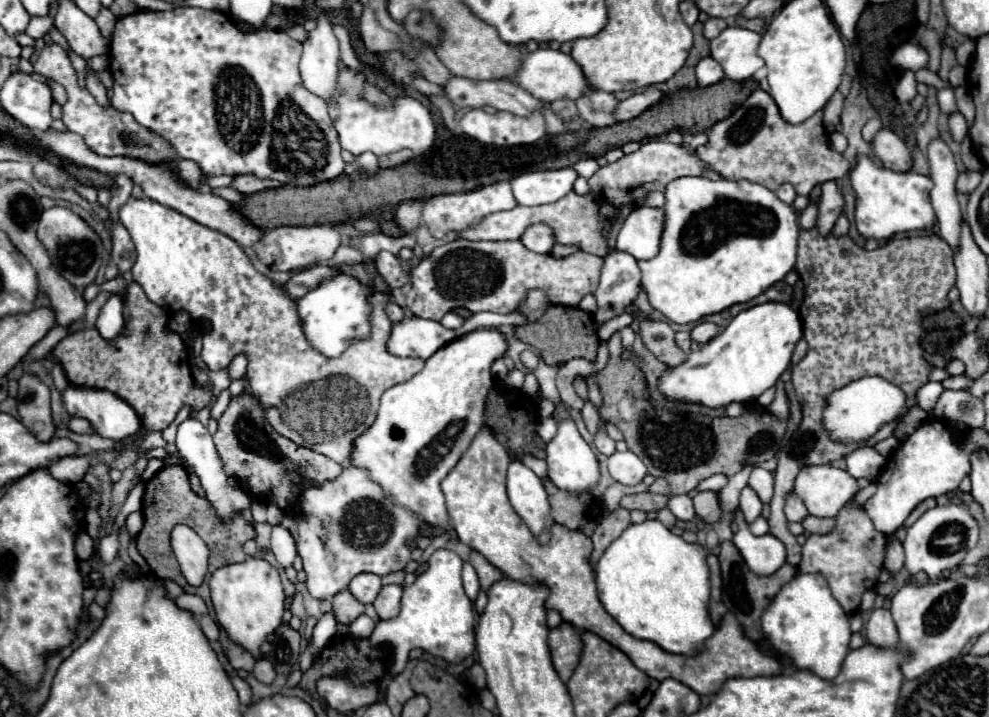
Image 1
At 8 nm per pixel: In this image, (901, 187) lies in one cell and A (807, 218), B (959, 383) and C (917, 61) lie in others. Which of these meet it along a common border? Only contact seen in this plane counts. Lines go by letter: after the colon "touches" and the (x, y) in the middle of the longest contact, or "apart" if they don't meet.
A: apart
B: apart
C: apart

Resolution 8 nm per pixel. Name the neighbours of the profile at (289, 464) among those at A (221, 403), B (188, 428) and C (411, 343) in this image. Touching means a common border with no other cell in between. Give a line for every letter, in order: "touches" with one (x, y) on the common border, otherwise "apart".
A: touches (226, 408)
B: touches (219, 456)
C: apart

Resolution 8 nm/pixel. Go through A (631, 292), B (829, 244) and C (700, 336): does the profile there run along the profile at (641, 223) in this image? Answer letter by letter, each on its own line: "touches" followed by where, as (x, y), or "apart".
A: touches (627, 253)
B: apart
C: apart

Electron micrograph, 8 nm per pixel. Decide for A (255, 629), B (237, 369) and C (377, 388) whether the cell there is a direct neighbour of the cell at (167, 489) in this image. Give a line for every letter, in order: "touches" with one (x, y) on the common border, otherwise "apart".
A: touches (222, 567)
B: apart
C: apart

